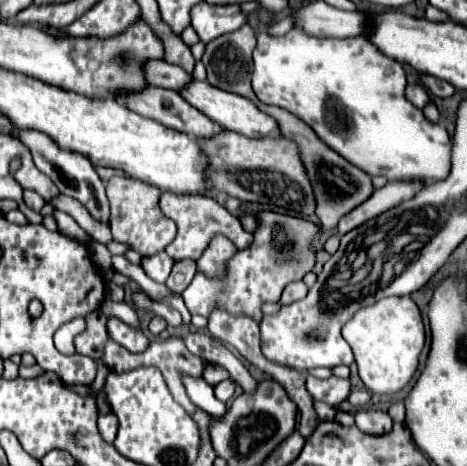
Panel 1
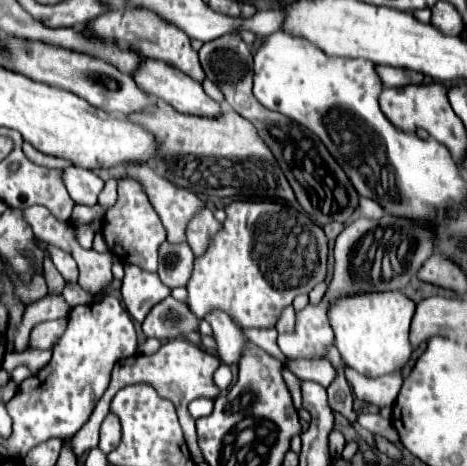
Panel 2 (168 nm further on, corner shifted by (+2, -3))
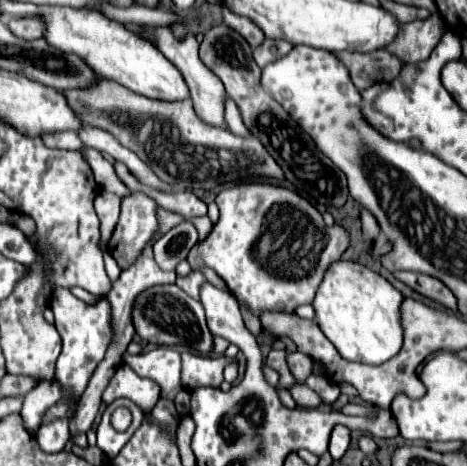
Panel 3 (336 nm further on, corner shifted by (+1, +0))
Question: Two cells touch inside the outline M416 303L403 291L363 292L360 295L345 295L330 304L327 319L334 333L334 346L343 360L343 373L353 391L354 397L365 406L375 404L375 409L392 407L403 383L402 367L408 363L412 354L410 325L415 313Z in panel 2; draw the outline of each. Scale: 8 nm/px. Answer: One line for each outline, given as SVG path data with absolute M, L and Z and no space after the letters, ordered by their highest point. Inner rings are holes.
M403 291L363 292L345 295L330 304L327 319L334 333L334 346L344 365L366 376L379 377L402 369L412 354L410 325L416 303Z
M343 365L343 373L354 397L363 401L367 407L375 404L375 409L392 407L403 383L402 369L384 376L371 377Z

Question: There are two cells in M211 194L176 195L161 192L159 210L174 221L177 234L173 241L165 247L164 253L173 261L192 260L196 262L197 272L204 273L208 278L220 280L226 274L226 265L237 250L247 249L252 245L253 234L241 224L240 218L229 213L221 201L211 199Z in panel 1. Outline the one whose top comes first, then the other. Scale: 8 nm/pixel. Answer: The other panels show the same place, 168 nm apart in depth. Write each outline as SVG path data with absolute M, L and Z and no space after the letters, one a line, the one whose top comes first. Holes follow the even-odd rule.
M161 192L159 210L165 217L174 221L177 229L175 238L165 247L164 251L173 261L192 260L196 262L215 236L227 237L237 246L238 250L247 249L249 245L252 245L253 234L245 230L240 218L229 213L221 201L217 203L215 199L211 199L211 196L211 194L195 196Z
M215 236L209 242L201 258L196 261L197 272L204 273L208 278L220 280L226 274L226 265L237 251L237 246L225 236Z

